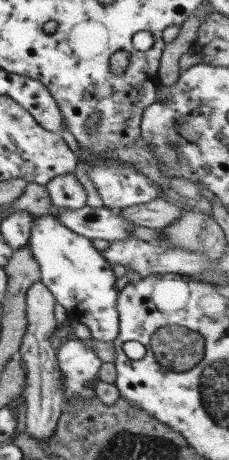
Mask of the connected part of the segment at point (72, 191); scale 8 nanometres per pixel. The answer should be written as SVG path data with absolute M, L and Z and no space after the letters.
M72 172L53 177L45 186L56 213L80 209L86 204L86 191Z

